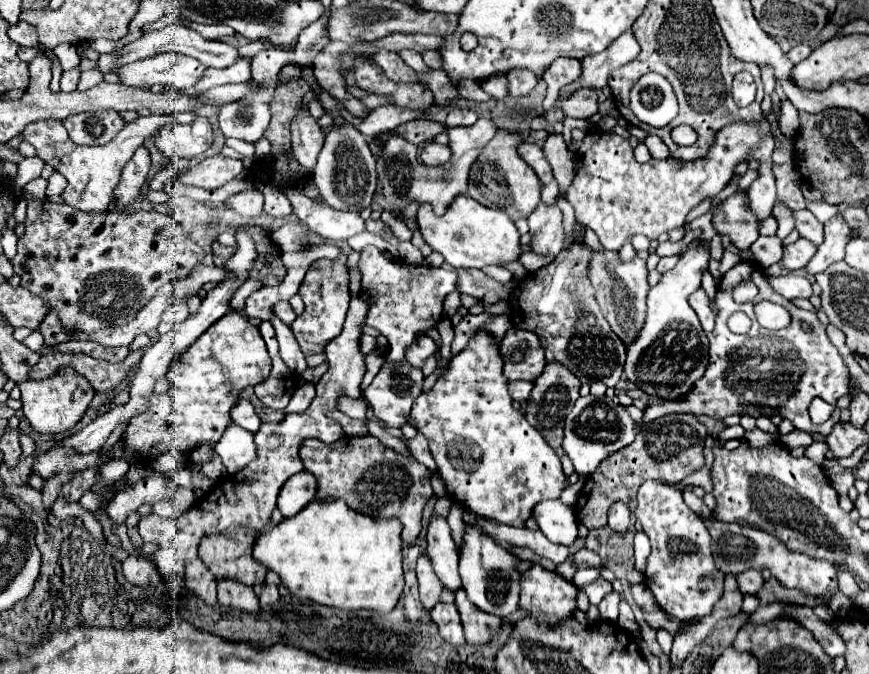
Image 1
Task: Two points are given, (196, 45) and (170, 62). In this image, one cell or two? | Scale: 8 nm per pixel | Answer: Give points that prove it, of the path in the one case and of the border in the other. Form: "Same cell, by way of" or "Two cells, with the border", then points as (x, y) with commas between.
Two cells, with the border (131, 63), (148, 59), (159, 53), (175, 52), (194, 57), (208, 68)

